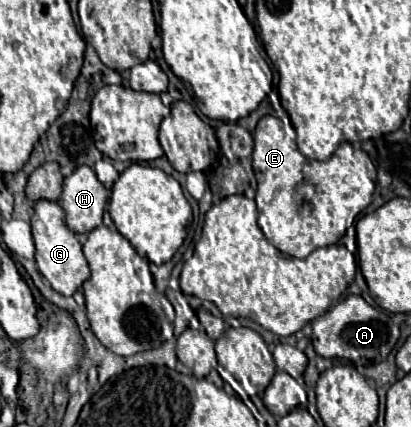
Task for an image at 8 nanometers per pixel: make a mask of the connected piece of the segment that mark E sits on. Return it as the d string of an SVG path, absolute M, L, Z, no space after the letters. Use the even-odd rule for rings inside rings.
M262 116L254 130L252 166L258 180L258 226L280 252L296 258L306 258L316 248L336 244L354 225L358 214L372 202L375 190L373 176L377 170L362 149L342 142L330 160L308 160L296 148L296 131L291 121L274 116ZM274 196L280 196L284 202L292 202L292 206L302 200L302 210L284 218L276 208L268 208L268 200Z

